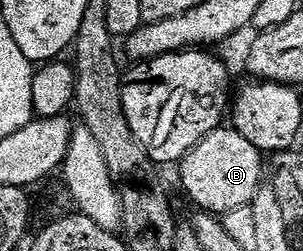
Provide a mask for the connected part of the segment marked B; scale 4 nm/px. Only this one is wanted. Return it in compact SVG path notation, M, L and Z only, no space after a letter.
M218 127L179 162L181 185L198 210L224 215L244 205L252 206L267 173L266 162L261 160L262 152L234 128Z

